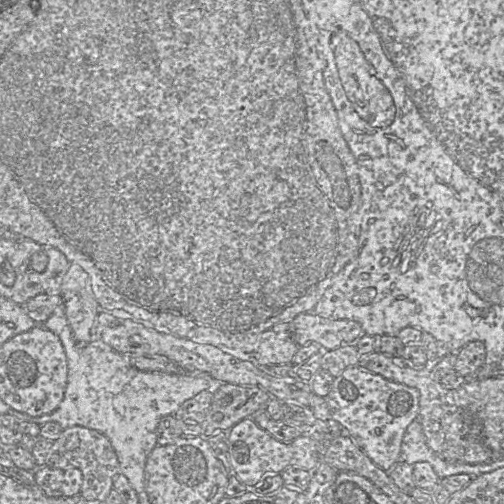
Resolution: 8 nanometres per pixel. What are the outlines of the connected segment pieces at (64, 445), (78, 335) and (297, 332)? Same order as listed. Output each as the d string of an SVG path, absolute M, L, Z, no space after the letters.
M82 426L63 429L53 440L47 453L46 466L50 468L77 468L82 473L79 495L91 503L104 503L113 489L113 480L120 474L120 465L110 440L97 430Z
M70 263L61 284L61 297L77 342L92 342L91 329L101 309L92 290L91 279L80 265Z
M314 313L299 314L290 323L290 332L299 347L318 344L322 350L336 349L364 335L356 321L333 320Z

